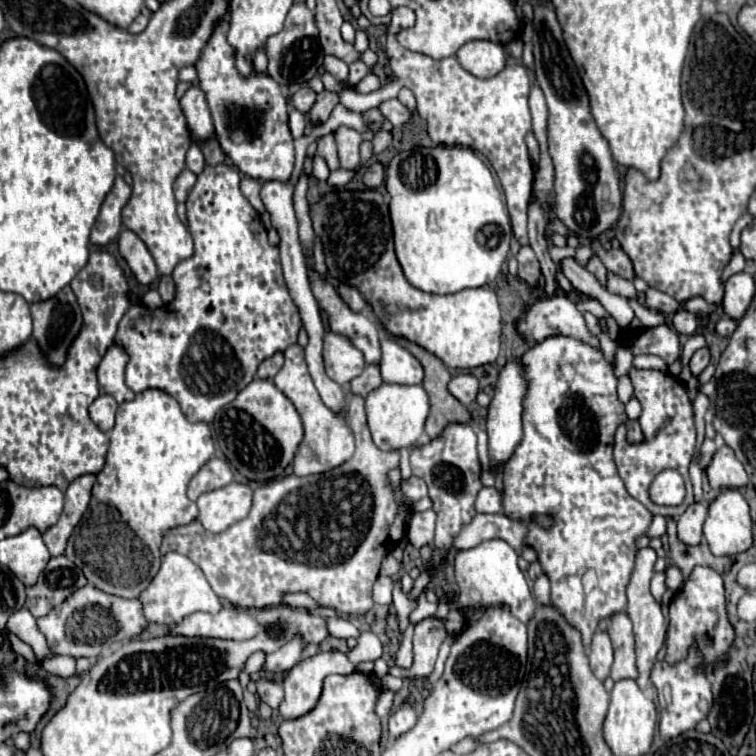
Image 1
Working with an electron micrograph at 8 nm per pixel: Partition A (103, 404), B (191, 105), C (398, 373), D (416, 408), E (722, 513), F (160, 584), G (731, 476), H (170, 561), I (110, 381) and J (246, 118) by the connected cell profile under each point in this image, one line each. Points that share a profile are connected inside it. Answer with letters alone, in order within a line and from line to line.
A
B
C
D
E
F H
G
I
J

